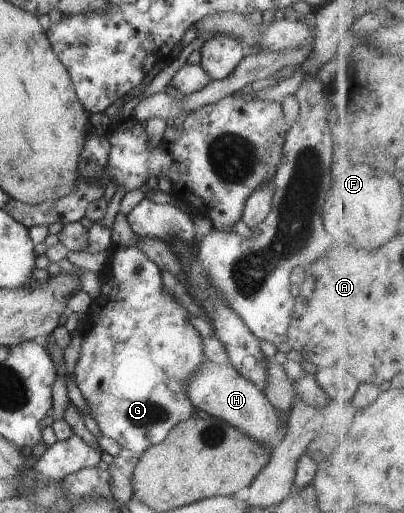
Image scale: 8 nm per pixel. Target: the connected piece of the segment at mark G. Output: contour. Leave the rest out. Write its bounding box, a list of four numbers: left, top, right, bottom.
[73,246,207,455]

